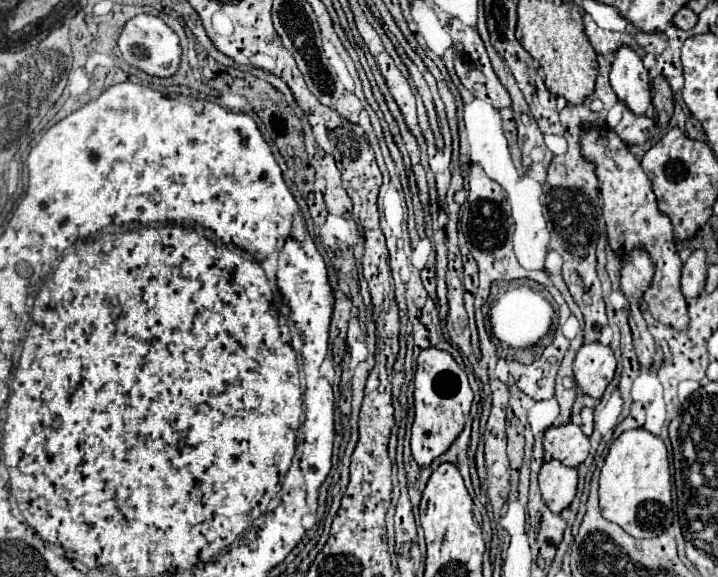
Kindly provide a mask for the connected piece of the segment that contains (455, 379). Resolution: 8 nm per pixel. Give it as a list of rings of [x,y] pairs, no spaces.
[[[425,349],[419,355],[413,383],[415,383],[415,421],[411,427],[411,455],[419,467],[429,467],[453,445],[453,441],[463,431],[469,419],[473,391],[467,383],[467,375],[455,363],[455,359],[439,349]]]

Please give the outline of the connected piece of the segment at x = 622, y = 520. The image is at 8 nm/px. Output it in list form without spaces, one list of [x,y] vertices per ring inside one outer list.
[[[633,429],[633,431],[625,431],[621,437],[617,437],[611,443],[609,453],[605,457],[605,465],[601,469],[601,477],[599,477],[599,507],[601,507],[601,515],[607,521],[617,523],[623,531],[627,531],[631,537],[637,537],[637,539],[657,537],[671,525],[671,519],[673,519],[671,473],[669,473],[665,443],[657,435],[651,435],[645,429]]]

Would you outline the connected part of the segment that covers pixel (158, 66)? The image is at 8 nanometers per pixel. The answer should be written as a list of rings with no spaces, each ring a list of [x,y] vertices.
[[[137,15],[131,21],[127,21],[119,37],[119,49],[121,49],[121,57],[129,65],[155,77],[171,77],[177,71],[181,59],[179,37],[161,17],[155,15]]]

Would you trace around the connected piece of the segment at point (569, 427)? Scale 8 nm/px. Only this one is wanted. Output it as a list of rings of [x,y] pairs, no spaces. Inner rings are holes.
[[[571,421],[559,427],[547,429],[543,437],[543,447],[547,455],[551,455],[553,459],[559,459],[569,467],[577,467],[589,455],[589,439],[581,431],[581,427]]]

